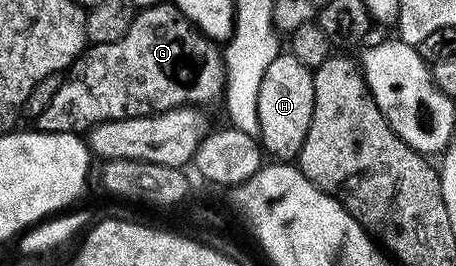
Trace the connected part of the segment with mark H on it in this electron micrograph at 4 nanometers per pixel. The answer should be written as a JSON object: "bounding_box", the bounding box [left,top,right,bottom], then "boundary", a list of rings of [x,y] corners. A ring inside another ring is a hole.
{"bounding_box":[258,52,315,160],"boundary":[[[281,52],[271,61],[263,75],[258,96],[258,135],[266,155],[274,154],[277,160],[293,160],[303,148],[307,128],[311,128],[315,88],[313,70],[299,64],[295,56]]]}

